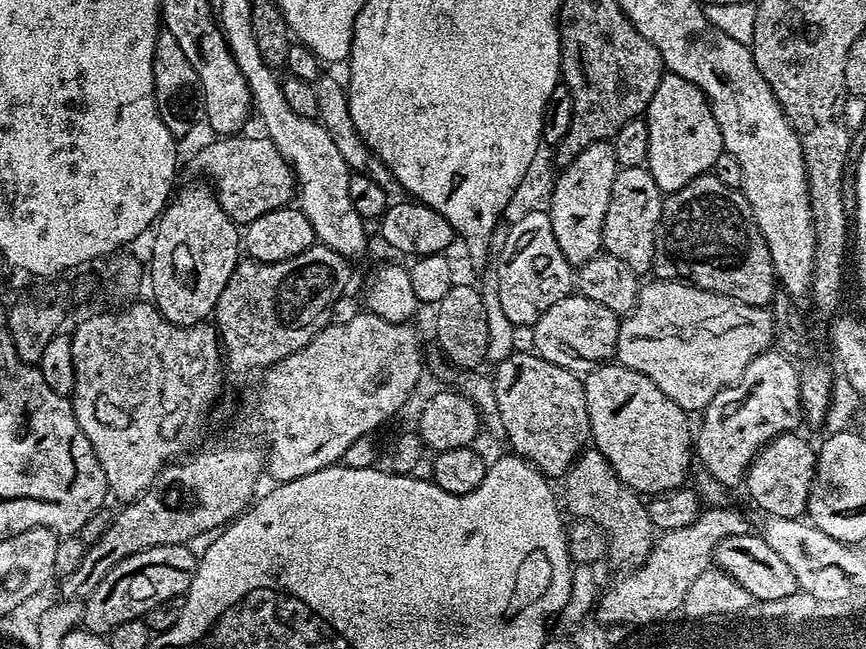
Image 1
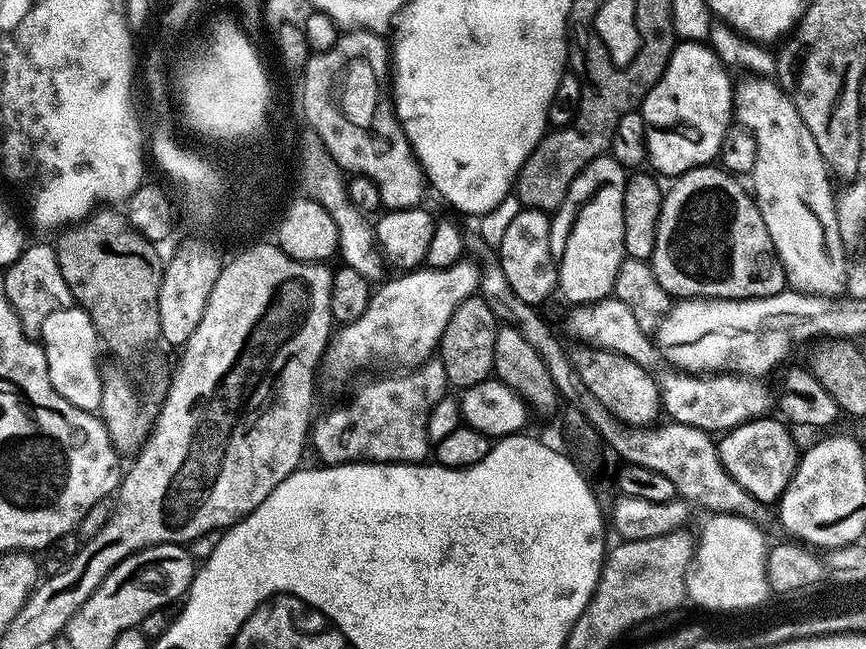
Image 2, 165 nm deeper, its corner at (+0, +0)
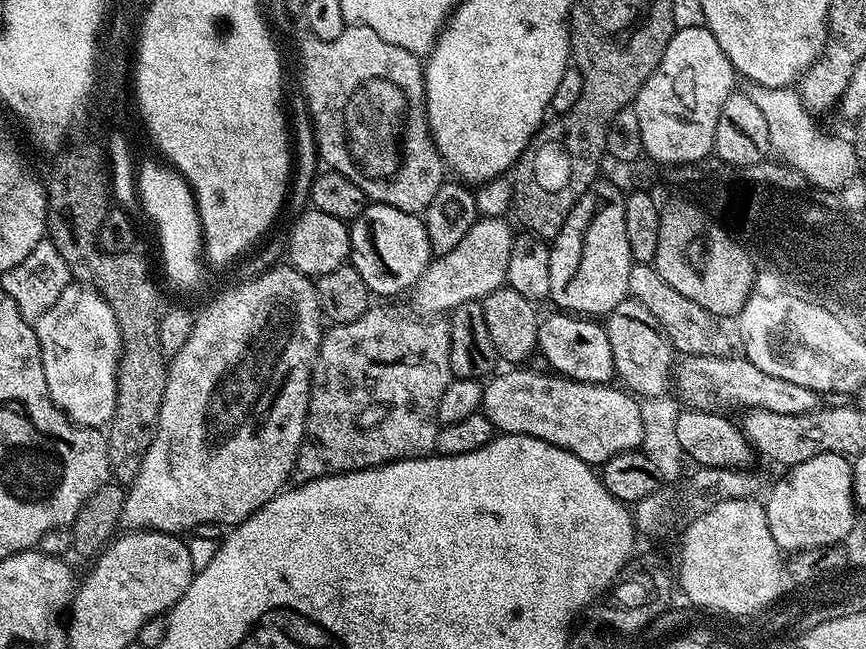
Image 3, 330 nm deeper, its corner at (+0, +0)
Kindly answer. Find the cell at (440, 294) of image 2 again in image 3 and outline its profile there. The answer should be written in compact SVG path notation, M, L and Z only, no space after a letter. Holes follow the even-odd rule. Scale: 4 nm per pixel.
M504 218L477 219L476 224L470 226L466 238L462 238L450 254L435 257L411 289L415 311L420 314L448 314L453 308L471 300L483 301L494 289L505 287L514 239L514 231L508 222Z

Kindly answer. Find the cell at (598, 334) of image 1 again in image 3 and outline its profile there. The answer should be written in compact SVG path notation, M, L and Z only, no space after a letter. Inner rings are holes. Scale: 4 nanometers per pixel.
M743 355L686 356L675 365L674 388L680 391L679 399L698 412L724 410L727 404L741 404L741 409L765 408L774 414L806 414L821 407L821 397L812 389L774 378L754 366Z

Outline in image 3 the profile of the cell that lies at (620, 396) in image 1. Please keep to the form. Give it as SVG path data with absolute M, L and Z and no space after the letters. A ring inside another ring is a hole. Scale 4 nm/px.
M579 314L544 316L540 321L538 342L539 355L544 355L547 367L553 373L567 376L583 384L606 384L616 376L614 350L610 350L608 329L603 323Z

